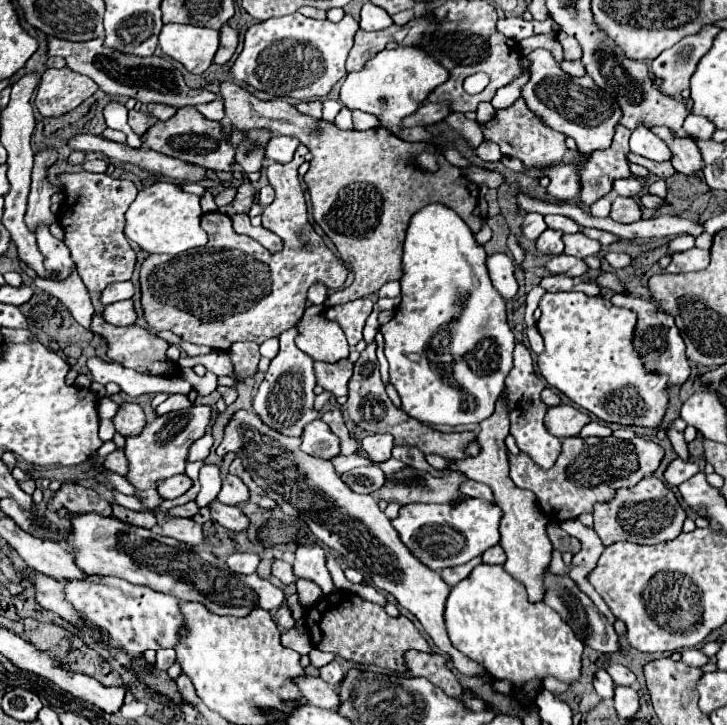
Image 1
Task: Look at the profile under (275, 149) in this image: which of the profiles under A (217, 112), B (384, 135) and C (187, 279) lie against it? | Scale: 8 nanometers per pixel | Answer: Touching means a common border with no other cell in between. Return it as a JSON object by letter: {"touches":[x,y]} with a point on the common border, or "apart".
{"A":"apart","B":{"touches":[289,135]},"C":{"touches":[288,160]}}

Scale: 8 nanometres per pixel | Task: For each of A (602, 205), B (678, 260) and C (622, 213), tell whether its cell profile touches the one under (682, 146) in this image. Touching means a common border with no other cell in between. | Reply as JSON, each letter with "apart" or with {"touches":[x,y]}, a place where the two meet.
{"A":"apart","B":"apart","C":"apart"}

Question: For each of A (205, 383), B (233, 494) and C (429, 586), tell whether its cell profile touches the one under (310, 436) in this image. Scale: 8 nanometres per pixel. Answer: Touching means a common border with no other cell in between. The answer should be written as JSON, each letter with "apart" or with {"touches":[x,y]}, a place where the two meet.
{"A":"apart","B":"apart","C":{"touches":[311,455]}}

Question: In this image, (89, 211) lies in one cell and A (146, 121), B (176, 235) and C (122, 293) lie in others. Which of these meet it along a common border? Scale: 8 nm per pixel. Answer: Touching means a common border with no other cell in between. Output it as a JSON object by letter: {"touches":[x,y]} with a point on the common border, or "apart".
{"A":"apart","B":{"touches":[125,217]},"C":{"touches":[114,282]}}

